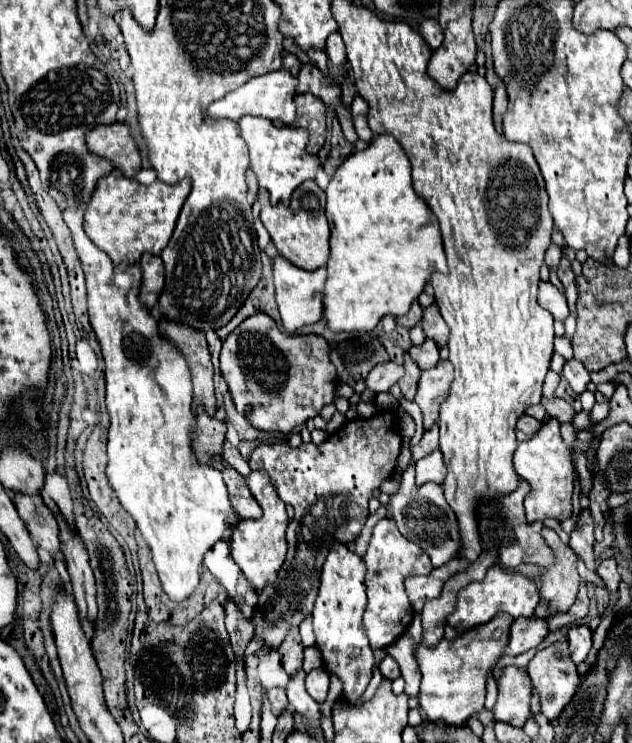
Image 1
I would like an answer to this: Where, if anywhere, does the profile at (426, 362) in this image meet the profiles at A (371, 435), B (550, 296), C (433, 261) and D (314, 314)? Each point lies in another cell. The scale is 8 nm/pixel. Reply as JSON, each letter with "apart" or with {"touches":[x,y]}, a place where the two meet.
{"A":"apart","B":"apart","C":"apart","D":"apart"}

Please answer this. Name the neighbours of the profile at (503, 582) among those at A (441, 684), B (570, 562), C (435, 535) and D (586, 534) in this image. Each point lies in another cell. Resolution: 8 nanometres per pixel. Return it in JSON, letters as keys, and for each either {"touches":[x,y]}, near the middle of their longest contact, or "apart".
{"A":{"touches":[489,620]},"B":{"touches":[539,589]},"C":"apart","D":"apart"}

